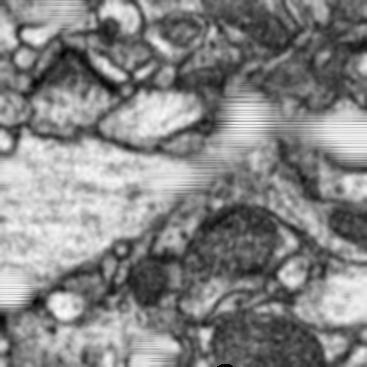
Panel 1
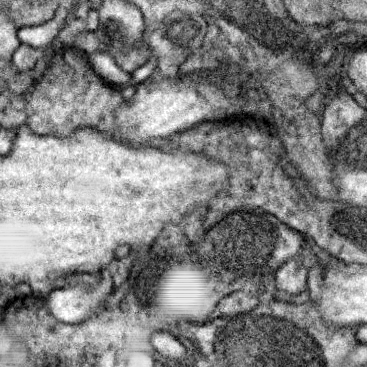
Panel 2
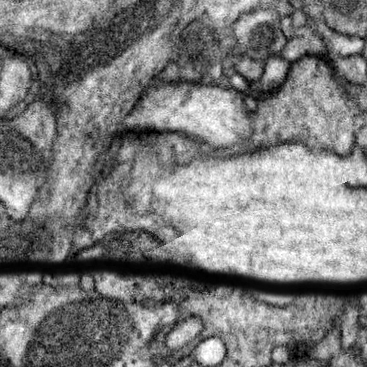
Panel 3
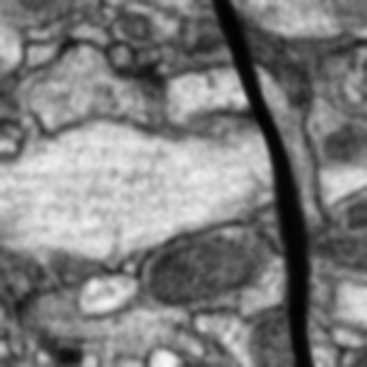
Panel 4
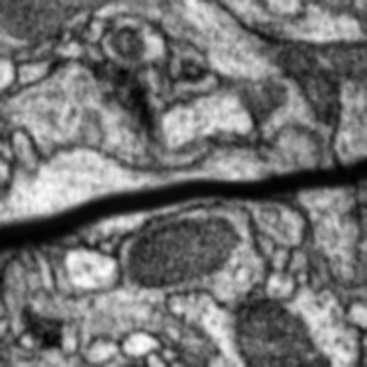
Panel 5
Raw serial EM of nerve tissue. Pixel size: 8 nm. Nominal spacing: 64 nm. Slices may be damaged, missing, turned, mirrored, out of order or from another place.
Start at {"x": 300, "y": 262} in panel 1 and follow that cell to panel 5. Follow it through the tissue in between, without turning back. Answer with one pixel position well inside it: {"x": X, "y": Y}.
{"x": 281, "y": 285}

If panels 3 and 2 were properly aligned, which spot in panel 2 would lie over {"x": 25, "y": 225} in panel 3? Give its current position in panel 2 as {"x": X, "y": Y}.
{"x": 355, "y": 211}

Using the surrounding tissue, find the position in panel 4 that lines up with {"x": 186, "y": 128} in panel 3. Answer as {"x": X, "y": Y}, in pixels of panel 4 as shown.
{"x": 211, "y": 111}

